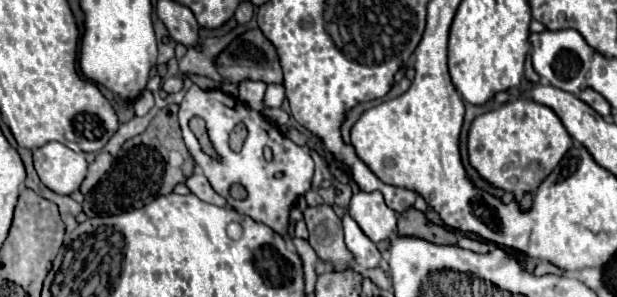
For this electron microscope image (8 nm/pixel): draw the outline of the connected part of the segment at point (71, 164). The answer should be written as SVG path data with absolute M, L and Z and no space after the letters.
M48 142L40 148L32 150L34 168L52 192L56 194L72 194L80 188L88 162L82 152L74 152L60 142Z

